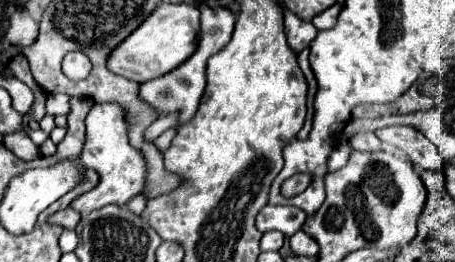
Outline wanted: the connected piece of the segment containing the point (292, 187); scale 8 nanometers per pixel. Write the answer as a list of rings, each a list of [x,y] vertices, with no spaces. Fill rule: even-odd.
[[[307,173],[296,174],[288,178],[281,186],[281,193],[285,197],[293,197],[300,194],[310,184],[312,178]]]

